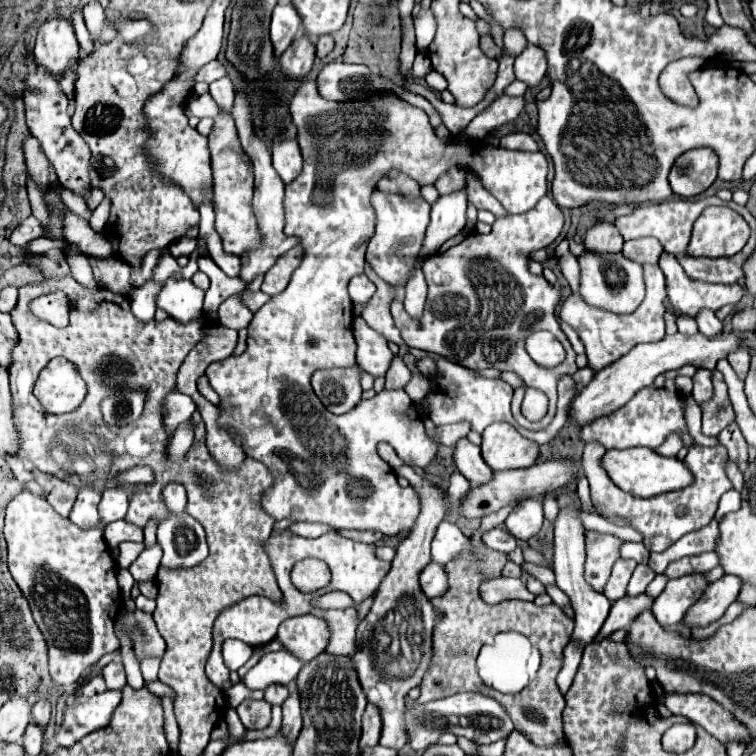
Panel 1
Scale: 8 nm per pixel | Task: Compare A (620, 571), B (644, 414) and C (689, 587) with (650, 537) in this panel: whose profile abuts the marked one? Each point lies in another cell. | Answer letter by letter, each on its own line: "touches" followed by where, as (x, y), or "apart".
A: apart
B: touches (597, 443)
C: apart

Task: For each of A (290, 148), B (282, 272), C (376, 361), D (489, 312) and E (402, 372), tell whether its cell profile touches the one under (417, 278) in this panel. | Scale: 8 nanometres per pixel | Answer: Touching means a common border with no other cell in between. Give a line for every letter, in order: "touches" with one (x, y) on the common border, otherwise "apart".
A: apart
B: apart
C: apart
D: touches (425, 300)
E: apart

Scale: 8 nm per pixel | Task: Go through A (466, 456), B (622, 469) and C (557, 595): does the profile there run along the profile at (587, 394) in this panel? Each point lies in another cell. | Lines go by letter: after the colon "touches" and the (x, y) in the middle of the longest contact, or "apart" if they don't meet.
A: apart
B: apart
C: apart

